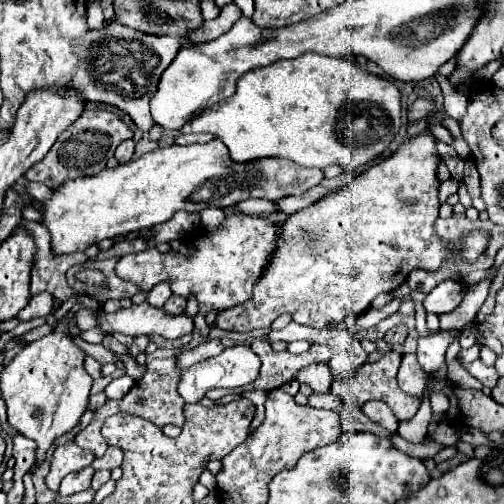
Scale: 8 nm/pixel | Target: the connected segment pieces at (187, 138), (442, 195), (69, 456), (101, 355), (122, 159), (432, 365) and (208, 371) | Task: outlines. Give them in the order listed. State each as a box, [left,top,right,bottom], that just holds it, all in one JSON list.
[[174,135,212,145],[438,179,458,203],[46,443,94,491],[72,336,116,363],[114,141,134,163],[416,331,452,373],[178,345,260,403]]

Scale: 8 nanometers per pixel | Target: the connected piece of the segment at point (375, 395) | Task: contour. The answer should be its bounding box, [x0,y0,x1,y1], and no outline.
[332,351,420,421]

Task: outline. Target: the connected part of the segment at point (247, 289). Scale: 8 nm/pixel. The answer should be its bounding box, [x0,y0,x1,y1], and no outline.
[116,213,280,317]

